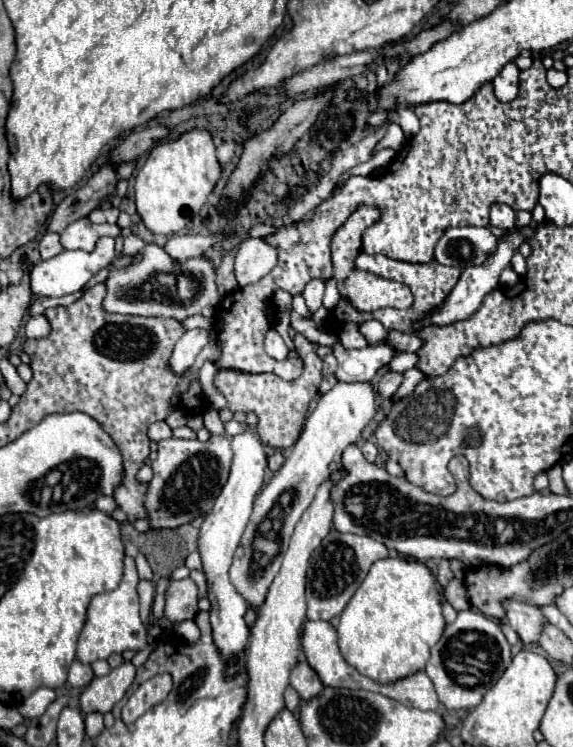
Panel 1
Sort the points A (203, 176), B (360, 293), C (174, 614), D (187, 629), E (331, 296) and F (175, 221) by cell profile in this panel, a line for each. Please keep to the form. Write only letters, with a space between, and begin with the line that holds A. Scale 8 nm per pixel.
A F
B
C
D
E

